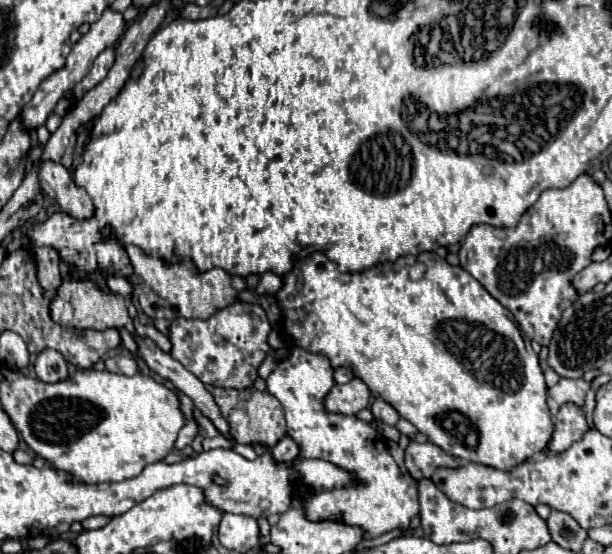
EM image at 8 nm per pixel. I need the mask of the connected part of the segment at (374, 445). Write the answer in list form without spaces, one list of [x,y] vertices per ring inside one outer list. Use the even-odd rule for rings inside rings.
[[[293,348],[291,356],[271,372],[267,378],[267,390],[281,402],[287,418],[287,434],[299,444],[303,458],[321,458],[329,460],[349,472],[353,472],[359,478],[357,486],[351,488],[335,488],[329,492],[319,492],[319,494],[307,494],[301,492],[303,500],[299,500],[299,506],[305,508],[309,520],[343,520],[345,524],[353,524],[365,530],[365,538],[377,538],[385,532],[391,532],[395,528],[407,530],[411,520],[419,514],[419,500],[417,500],[417,482],[403,474],[399,466],[395,464],[393,456],[387,450],[387,440],[371,428],[367,422],[355,418],[355,416],[343,416],[343,414],[329,414],[323,408],[323,398],[325,394],[333,388],[333,368],[329,360],[321,354],[311,354],[303,348]]]

